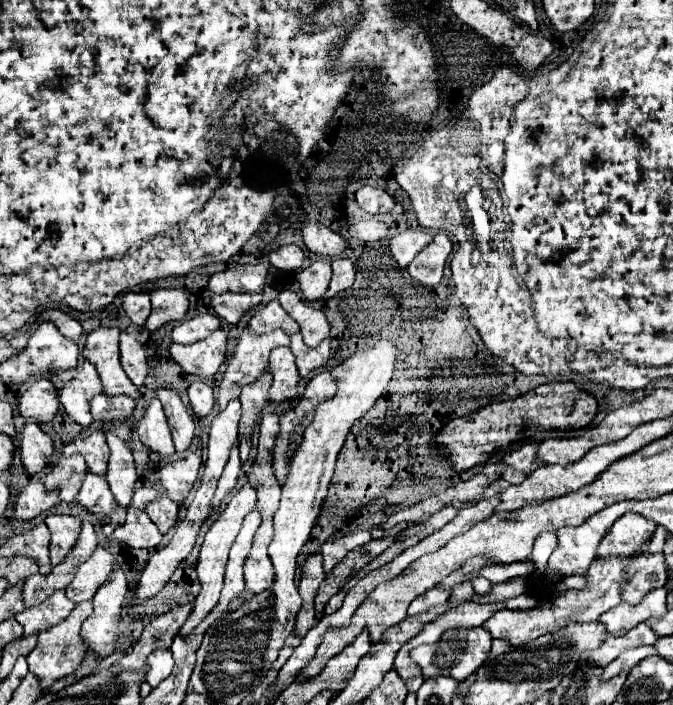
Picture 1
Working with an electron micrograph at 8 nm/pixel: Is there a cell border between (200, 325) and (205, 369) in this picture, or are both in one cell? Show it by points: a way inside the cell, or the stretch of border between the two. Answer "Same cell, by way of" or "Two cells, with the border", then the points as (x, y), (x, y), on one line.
Two cells, with the border (171, 342), (184, 345), (200, 342), (201, 340), (207, 339), (209, 336), (211, 336), (211, 334), (213, 334), (213, 332), (216, 332), (221, 327)

